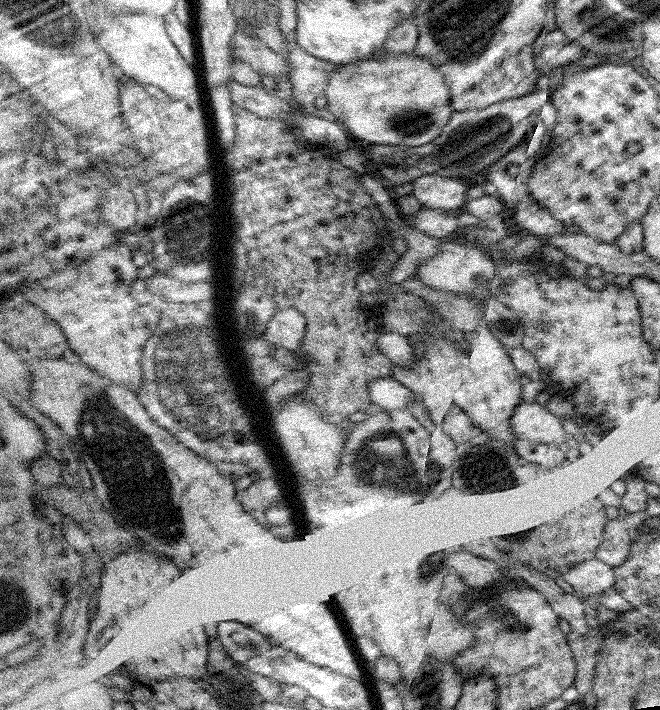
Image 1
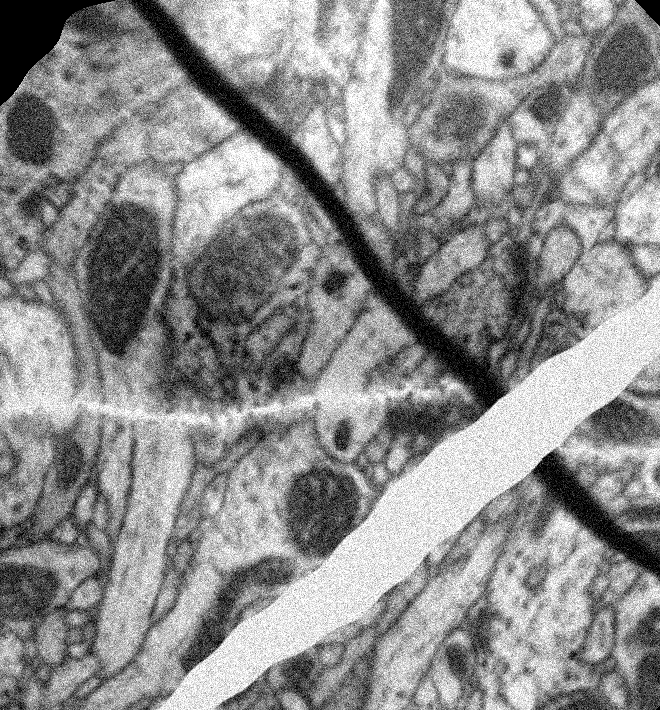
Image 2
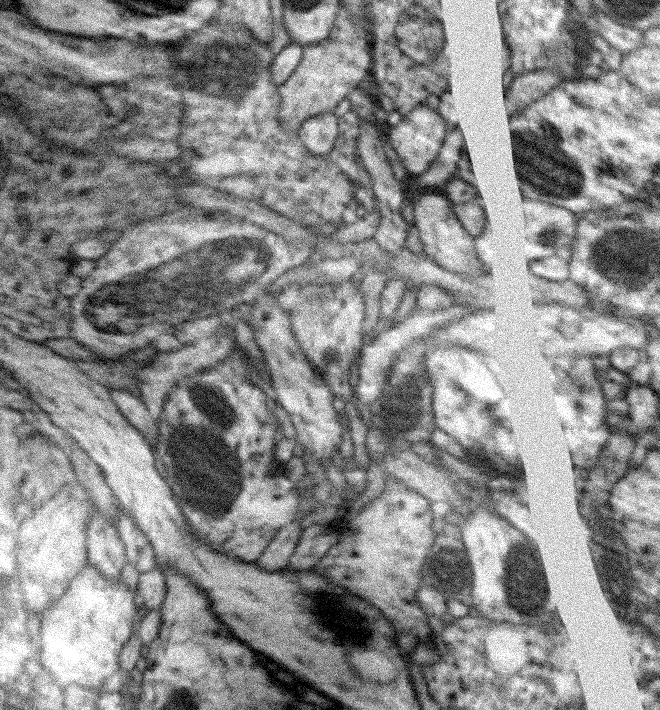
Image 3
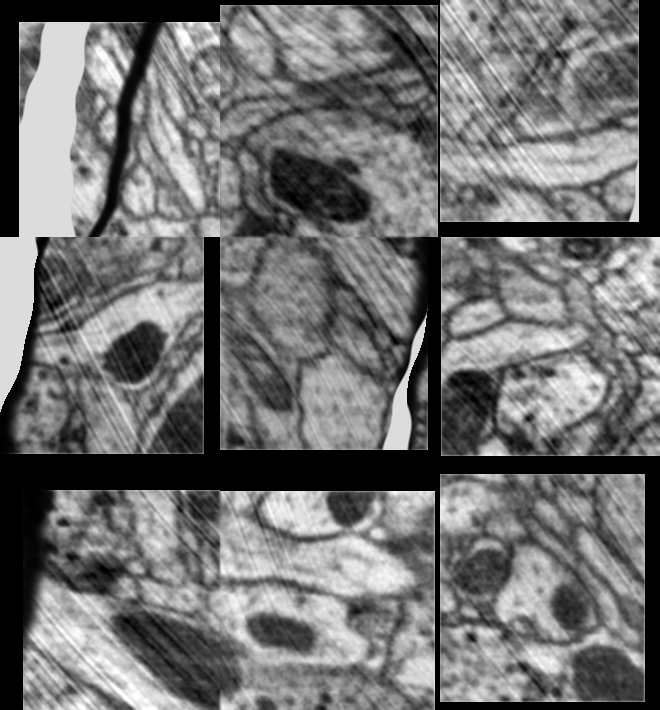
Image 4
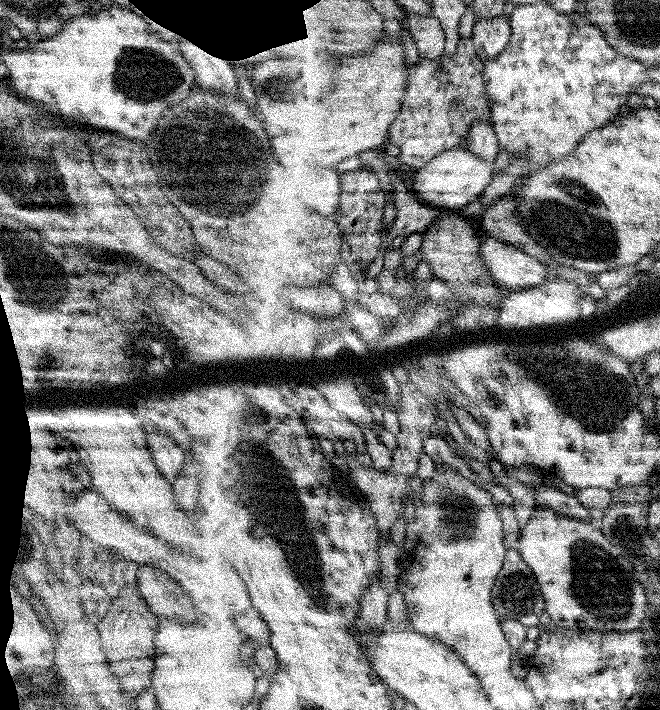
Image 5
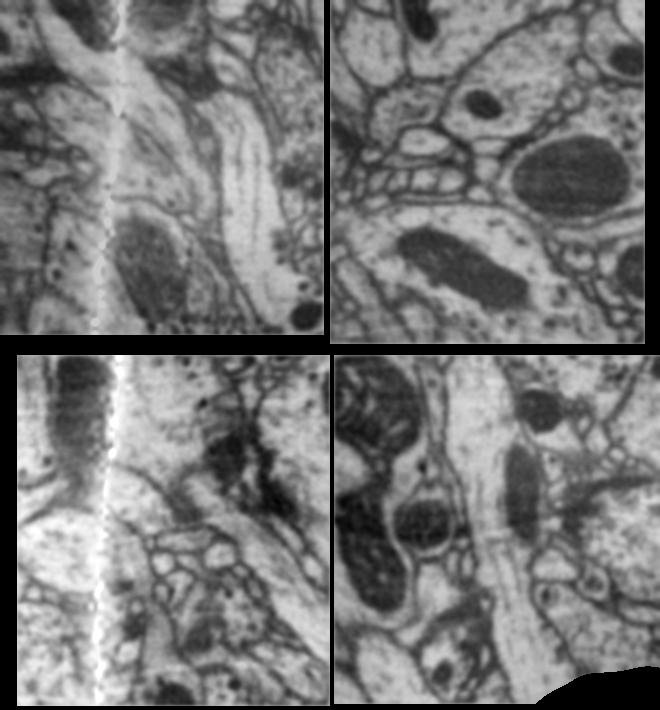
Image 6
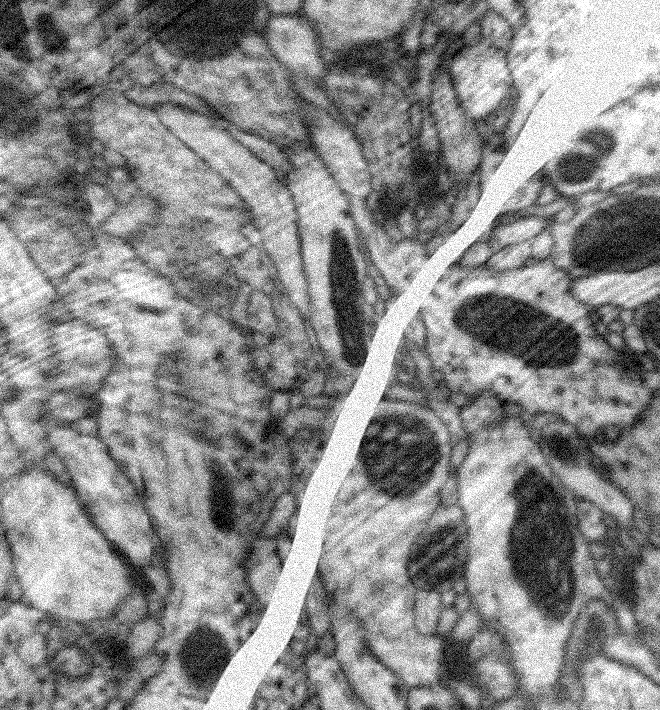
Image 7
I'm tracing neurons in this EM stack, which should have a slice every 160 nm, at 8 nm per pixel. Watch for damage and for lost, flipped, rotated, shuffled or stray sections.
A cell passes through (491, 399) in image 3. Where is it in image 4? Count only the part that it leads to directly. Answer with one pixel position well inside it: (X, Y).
(544, 397)

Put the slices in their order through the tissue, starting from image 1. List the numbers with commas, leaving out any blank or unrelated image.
1, 2, 6, 7, 5, 3, 4

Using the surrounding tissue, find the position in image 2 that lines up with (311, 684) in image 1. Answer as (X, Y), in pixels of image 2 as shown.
(110, 527)

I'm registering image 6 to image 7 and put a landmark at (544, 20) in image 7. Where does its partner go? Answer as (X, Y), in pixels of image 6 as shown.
(429, 5)

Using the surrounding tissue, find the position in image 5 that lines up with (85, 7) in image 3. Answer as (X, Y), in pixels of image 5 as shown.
(77, 96)

